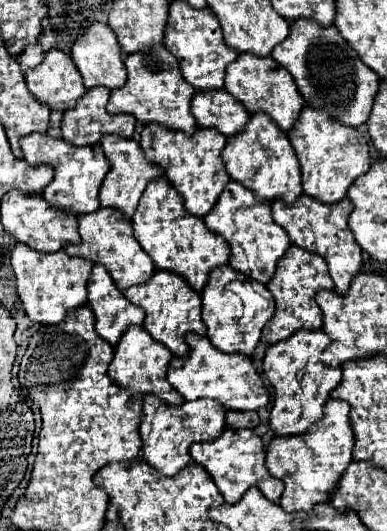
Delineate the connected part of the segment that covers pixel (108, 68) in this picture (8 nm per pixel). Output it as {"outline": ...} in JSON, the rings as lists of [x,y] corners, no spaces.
{"outline":[[[93,23],[89,25],[83,35],[79,35],[71,47],[73,63],[77,65],[79,73],[83,75],[83,83],[87,89],[105,85],[107,89],[117,89],[125,85],[125,65],[123,65],[123,51],[119,49],[119,41],[115,31],[107,23]]]}

